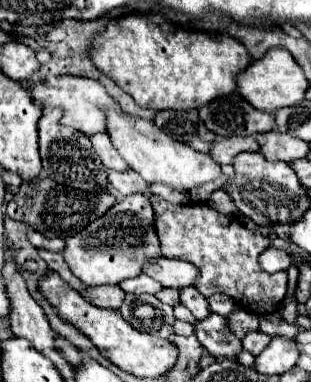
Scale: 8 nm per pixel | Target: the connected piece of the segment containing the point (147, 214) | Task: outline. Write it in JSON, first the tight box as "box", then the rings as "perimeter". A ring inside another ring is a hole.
{"box":[62,193,160,285],"perimeter":[[[136,193],[136,195],[128,195],[124,201],[118,201],[112,209],[108,209],[108,213],[104,213],[104,217],[98,217],[80,233],[68,237],[62,255],[68,267],[72,269],[72,273],[76,273],[76,277],[86,285],[120,285],[120,281],[140,275],[148,261],[160,257],[160,239],[154,227],[154,209],[148,203],[146,195]]]}

